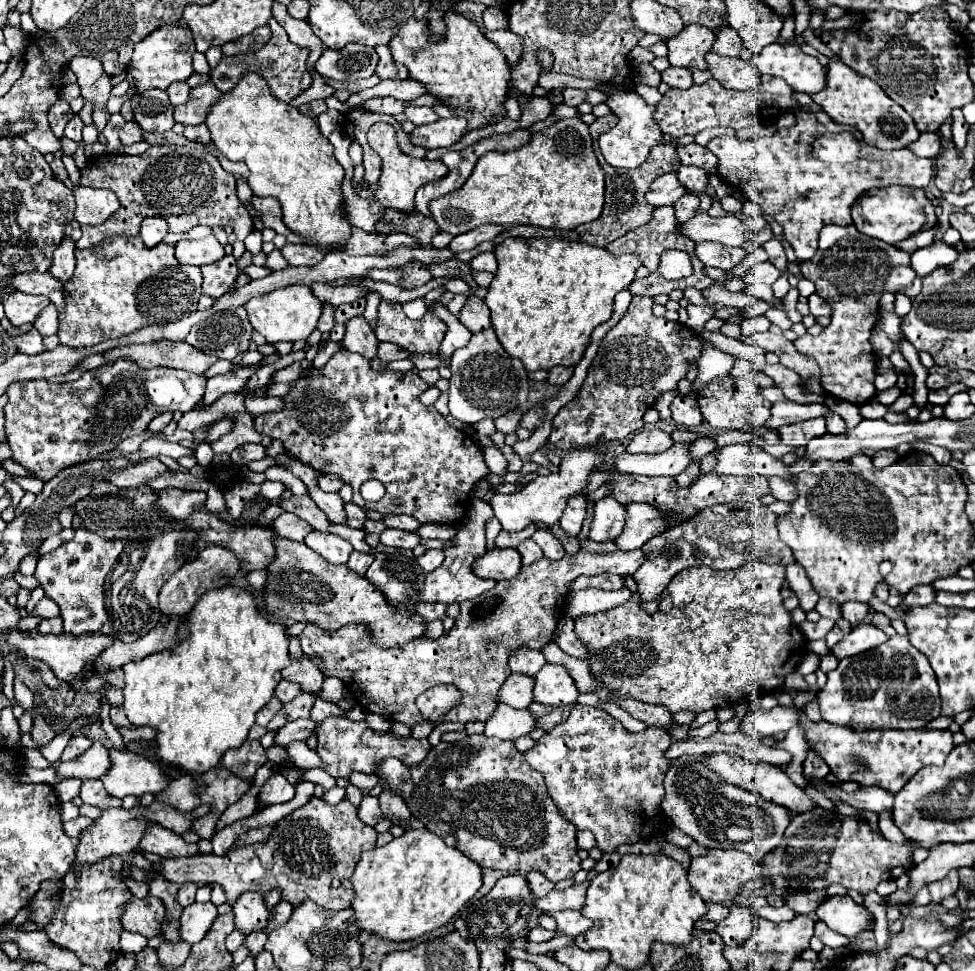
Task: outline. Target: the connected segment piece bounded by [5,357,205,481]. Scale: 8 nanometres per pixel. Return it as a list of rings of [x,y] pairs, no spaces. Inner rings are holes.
[[[117,359],[101,365],[99,369],[85,371],[81,379],[73,383],[49,383],[49,381],[23,381],[7,389],[9,403],[5,405],[5,433],[13,451],[13,459],[31,471],[31,477],[49,481],[61,469],[79,461],[99,457],[113,451],[123,439],[139,435],[147,429],[149,421],[165,411],[191,411],[199,405],[205,389],[205,377],[171,367],[143,369],[133,359]]]

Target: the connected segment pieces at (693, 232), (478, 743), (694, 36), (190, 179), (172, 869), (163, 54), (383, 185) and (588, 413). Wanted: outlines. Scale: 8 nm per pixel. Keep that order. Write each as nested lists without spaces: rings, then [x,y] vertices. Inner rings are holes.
[[[697,213],[693,219],[683,223],[683,233],[693,241],[719,241],[729,247],[741,247],[747,243],[749,229],[735,215],[711,217],[705,213]]]
[[[483,733],[467,735],[465,739],[453,743],[441,741],[437,747],[431,747],[419,765],[405,765],[395,757],[387,757],[377,763],[373,775],[379,779],[383,789],[391,787],[391,791],[403,797],[415,819],[421,819],[427,829],[443,837],[447,845],[459,849],[481,867],[501,869],[507,873],[539,871],[553,883],[561,879],[573,879],[573,875],[581,869],[581,859],[577,857],[575,825],[559,817],[559,809],[547,793],[543,775],[523,761],[523,755],[513,747],[511,741],[501,741],[495,737],[489,739]],[[501,817],[505,817],[507,825],[511,827],[501,827]]]
[[[687,25],[677,37],[667,41],[669,63],[685,69],[707,69],[705,53],[713,47],[715,33],[701,25]]]
[[[155,145],[143,155],[101,155],[81,169],[81,185],[105,187],[117,193],[121,209],[111,215],[103,225],[81,227],[83,237],[77,247],[99,245],[113,235],[139,235],[139,225],[145,217],[163,217],[171,233],[183,233],[195,225],[229,225],[239,241],[251,231],[251,215],[237,199],[235,177],[221,169],[219,161],[209,153],[183,155],[175,145]]]
[[[311,797],[303,807],[275,823],[267,841],[231,845],[225,855],[209,853],[197,857],[163,859],[155,865],[155,869],[161,871],[167,881],[177,885],[187,881],[193,881],[199,887],[219,883],[225,889],[229,905],[233,905],[247,891],[267,895],[269,891],[279,889],[283,901],[289,901],[293,907],[305,899],[311,899],[321,907],[339,911],[351,905],[351,899],[355,897],[351,873],[355,871],[361,853],[373,849],[377,839],[375,829],[363,825],[355,813],[357,807],[349,799],[329,805],[319,797]]]
[[[165,25],[141,39],[135,45],[131,63],[129,63],[129,75],[135,81],[137,93],[145,93],[149,89],[167,89],[175,81],[185,81],[193,73],[191,55],[195,51],[195,45],[191,41],[191,31],[183,29],[179,25]]]
[[[373,123],[373,127],[367,131],[367,141],[371,145],[371,149],[381,157],[383,165],[383,173],[379,177],[379,187],[373,189],[373,199],[379,201],[383,207],[389,207],[389,209],[397,209],[397,211],[405,211],[405,213],[411,213],[415,209],[415,191],[421,187],[421,185],[427,185],[431,181],[437,181],[441,177],[445,177],[447,173],[447,167],[441,163],[441,161],[429,161],[429,159],[415,159],[415,157],[409,157],[401,151],[399,143],[397,143],[397,133],[395,133],[395,127],[389,125],[389,123]]]
[[[633,295],[625,317],[605,335],[579,397],[561,407],[553,417],[551,445],[567,453],[621,441],[643,427],[645,411],[661,393],[677,389],[677,383],[685,379],[689,365],[701,355],[701,339],[685,325],[653,317],[651,305],[651,297]]]

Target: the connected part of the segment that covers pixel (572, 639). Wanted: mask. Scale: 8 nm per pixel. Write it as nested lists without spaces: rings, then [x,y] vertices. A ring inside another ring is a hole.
[[[561,617],[559,619],[559,625],[557,625],[557,633],[555,633],[555,643],[565,651],[569,653],[571,657],[577,657],[577,659],[587,659],[587,647],[577,639],[575,631],[573,631],[573,619],[569,617]]]

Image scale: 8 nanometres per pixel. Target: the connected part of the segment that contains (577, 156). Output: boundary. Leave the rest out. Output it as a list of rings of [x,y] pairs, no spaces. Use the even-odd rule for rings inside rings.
[[[585,101],[579,107],[579,115],[573,119],[559,119],[545,131],[533,133],[531,141],[515,151],[489,151],[479,157],[471,177],[465,185],[449,195],[443,195],[429,203],[431,215],[441,231],[449,231],[451,235],[465,233],[485,223],[497,225],[535,225],[543,229],[575,229],[581,223],[589,223],[601,215],[603,195],[605,195],[605,171],[599,165],[593,153],[593,141],[589,135],[589,127],[581,121],[581,115],[591,113],[591,105]]]

